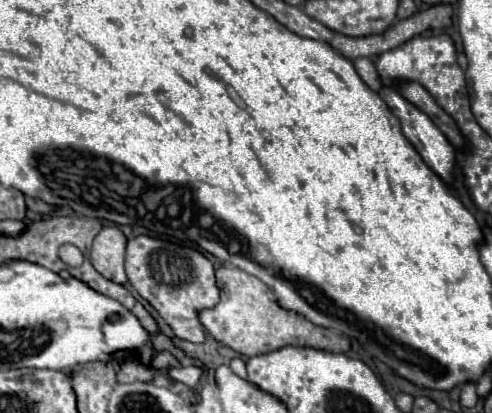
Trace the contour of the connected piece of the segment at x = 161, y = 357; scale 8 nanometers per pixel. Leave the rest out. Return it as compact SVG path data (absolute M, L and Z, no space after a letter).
M164 350L156 355L152 366L154 369L166 369L170 367L179 368L180 364L169 351Z

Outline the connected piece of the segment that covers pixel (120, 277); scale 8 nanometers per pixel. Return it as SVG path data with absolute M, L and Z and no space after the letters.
M107 225L99 231L99 235L93 239L91 247L91 263L93 267L109 281L115 281L119 285L127 283L125 269L123 269L123 257L125 257L125 235L113 227Z

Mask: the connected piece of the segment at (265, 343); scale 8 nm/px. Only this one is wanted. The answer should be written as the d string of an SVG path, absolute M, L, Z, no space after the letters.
M221 267L217 269L217 283L221 287L221 301L213 309L201 311L201 323L209 331L211 337L221 341L223 345L243 353L247 357L261 355L265 351L275 351L287 345L299 347L317 347L331 353L347 353L351 349L351 339L347 335L335 335L325 327L317 327L309 323L309 319L289 311L277 303L277 297L261 279L237 269L237 267Z

